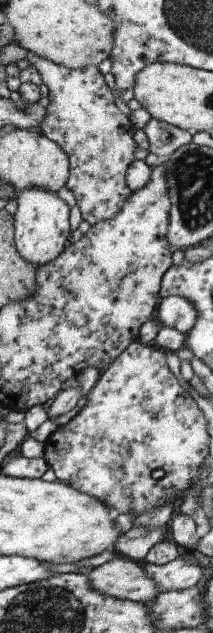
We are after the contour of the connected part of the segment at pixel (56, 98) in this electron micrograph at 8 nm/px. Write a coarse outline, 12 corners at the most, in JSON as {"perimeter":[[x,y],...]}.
{"perimeter":[[32,56],[50,91],[39,132],[69,159],[82,219],[133,191],[129,117],[96,66]]}

